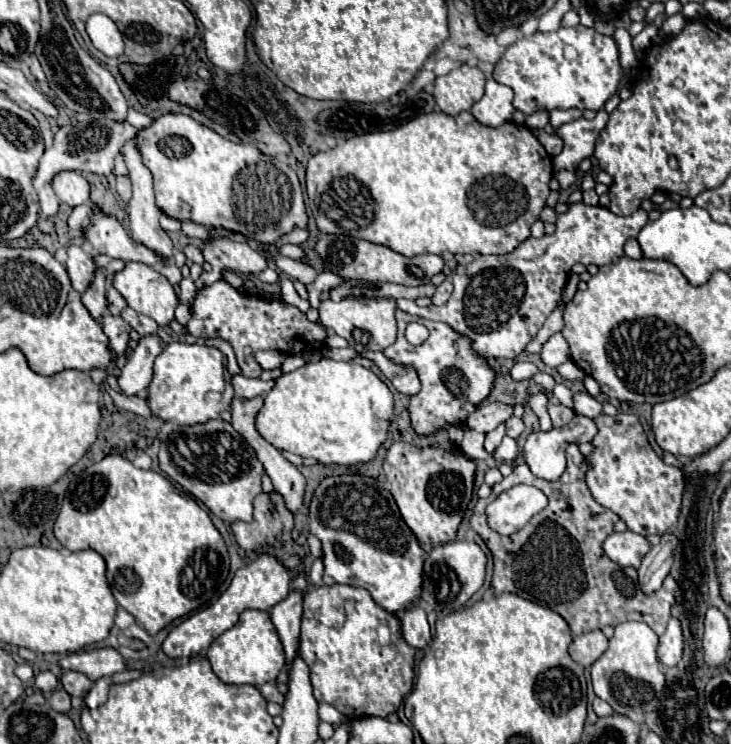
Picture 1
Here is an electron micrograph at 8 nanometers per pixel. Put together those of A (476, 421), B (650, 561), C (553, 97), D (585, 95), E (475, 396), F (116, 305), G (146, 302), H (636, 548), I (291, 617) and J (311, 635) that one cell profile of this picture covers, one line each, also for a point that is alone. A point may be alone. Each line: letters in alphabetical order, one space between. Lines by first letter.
A
B
C D
E
F
G
H
I
J

